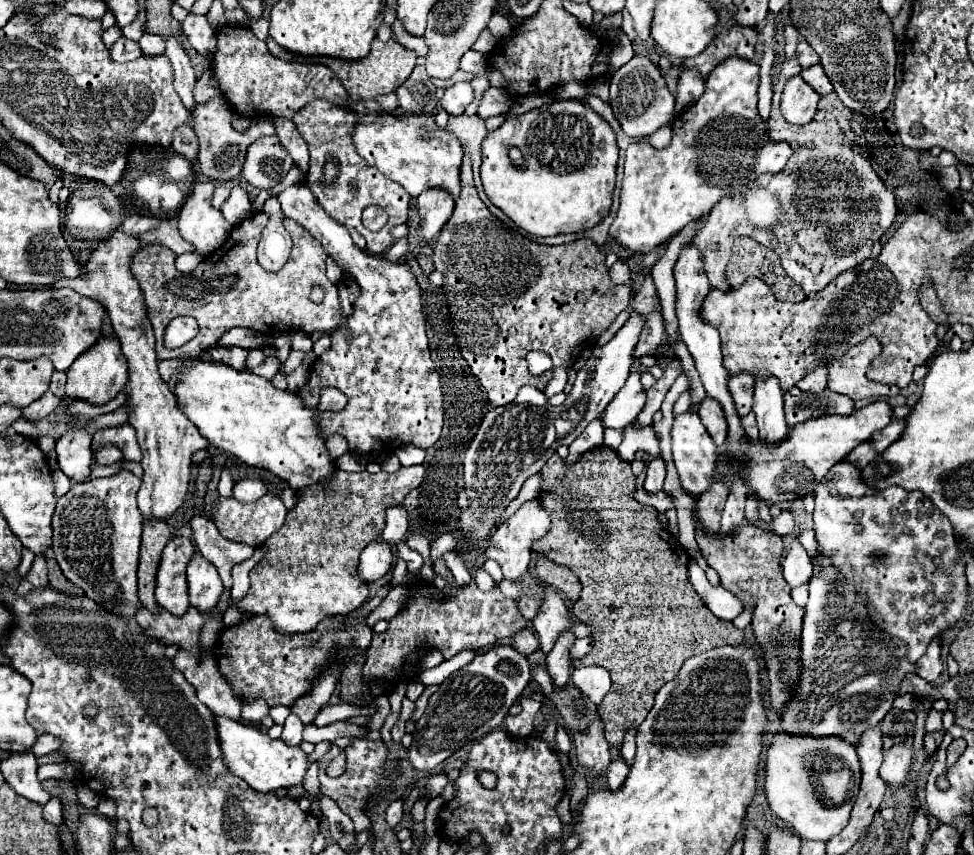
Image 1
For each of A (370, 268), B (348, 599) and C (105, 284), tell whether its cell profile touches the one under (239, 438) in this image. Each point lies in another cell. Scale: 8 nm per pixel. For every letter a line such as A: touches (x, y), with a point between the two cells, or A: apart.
A: touches (312, 411)
B: touches (316, 482)
C: touches (188, 418)

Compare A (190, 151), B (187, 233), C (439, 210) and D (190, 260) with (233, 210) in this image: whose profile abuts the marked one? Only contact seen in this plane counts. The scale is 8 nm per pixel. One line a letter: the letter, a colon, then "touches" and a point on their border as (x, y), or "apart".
A: apart
B: touches (225, 218)
C: apart
D: apart

